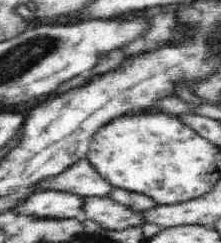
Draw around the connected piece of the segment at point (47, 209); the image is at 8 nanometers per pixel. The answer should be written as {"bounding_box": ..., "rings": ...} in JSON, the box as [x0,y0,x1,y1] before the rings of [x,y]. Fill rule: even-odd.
{"bounding_box":[17,189,85,219],"rings":[[[56,189],[38,191],[17,207],[17,213],[58,219],[83,218],[85,199],[81,195]]]}

